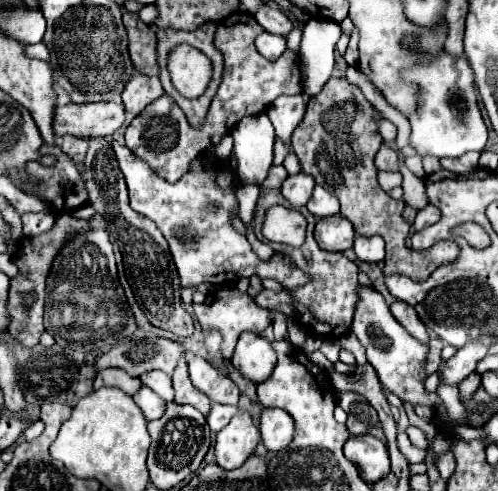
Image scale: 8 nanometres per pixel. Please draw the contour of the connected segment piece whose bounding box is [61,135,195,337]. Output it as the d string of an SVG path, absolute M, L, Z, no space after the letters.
M65 135L61 143L63 153L75 161L85 185L87 193L91 197L91 207L107 221L109 231L113 233L125 263L125 273L129 279L129 285L135 293L137 303L143 307L147 319L165 331L175 333L177 337L191 337L193 335L193 317L185 311L181 303L181 285L179 285L179 273L175 269L169 245L163 237L163 233L155 227L151 219L145 215L135 213L129 207L127 197L127 185L123 181L123 173L117 165L115 153L111 149L111 143L105 139L81 139L73 135Z

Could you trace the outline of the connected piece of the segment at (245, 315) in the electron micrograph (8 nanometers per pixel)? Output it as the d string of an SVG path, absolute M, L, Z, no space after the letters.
M225 287L225 289L217 289L217 291L207 293L207 299L203 303L193 303L193 311L197 321L201 323L201 329L209 327L209 329L217 329L221 333L221 337L223 337L221 353L225 359L231 359L235 343L237 343L241 333L245 333L245 331L255 332L255 329L259 328L257 331L260 332L256 334L260 335L271 325L271 311L259 307L253 301L253 297L249 297L247 293L241 293L237 287Z

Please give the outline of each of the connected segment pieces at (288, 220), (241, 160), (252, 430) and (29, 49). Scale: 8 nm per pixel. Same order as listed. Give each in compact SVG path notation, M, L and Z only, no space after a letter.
M273 205L265 211L265 221L261 231L269 241L297 248L305 241L306 226L305 217L297 209Z
M265 113L259 117L243 117L231 131L235 145L233 153L237 157L237 177L241 183L261 185L273 161L275 131Z
M239 411L231 423L217 433L215 457L219 467L235 469L241 467L247 457L255 453L257 443L261 441L259 427L253 423L247 411Z
M35 43L35 45L25 45L25 55L31 59L49 59L49 51L43 43Z

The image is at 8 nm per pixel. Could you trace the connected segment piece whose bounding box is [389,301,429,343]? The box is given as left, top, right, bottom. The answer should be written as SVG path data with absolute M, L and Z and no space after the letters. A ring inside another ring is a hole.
M395 301L389 309L391 309L393 317L395 317L415 339L419 339L421 343L427 343L427 341L429 341L429 335L427 335L427 331L425 331L425 325L419 321L419 317L417 317L415 309L411 309L411 305L407 305L407 303L403 303L403 301Z

